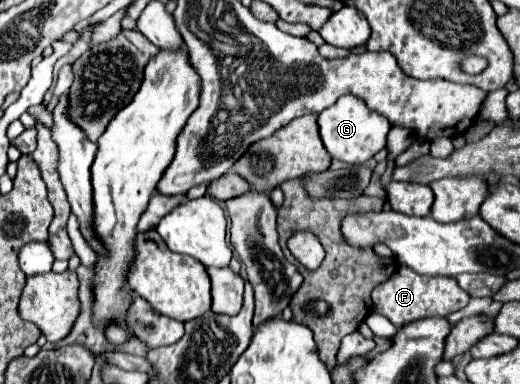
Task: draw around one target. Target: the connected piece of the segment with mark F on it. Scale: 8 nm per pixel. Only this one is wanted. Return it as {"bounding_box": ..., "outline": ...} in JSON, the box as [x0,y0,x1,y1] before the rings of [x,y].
{"bounding_box":[371,266,469,328],"outline":[[[407,266],[397,268],[397,272],[389,276],[389,280],[377,284],[373,288],[371,298],[373,298],[375,312],[385,316],[397,328],[401,328],[407,322],[427,318],[427,316],[447,316],[451,312],[457,312],[457,310],[465,308],[467,302],[469,302],[467,292],[463,292],[457,286],[455,278],[449,278],[449,276],[423,276],[423,274],[413,272]]]}

